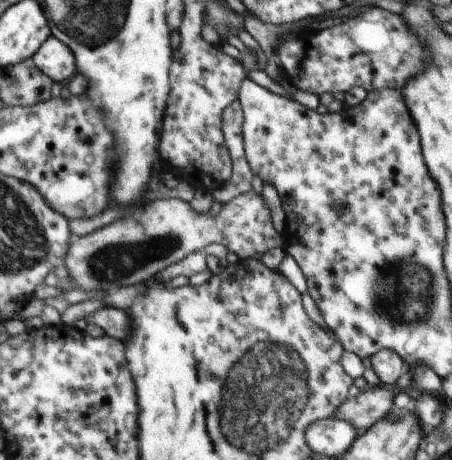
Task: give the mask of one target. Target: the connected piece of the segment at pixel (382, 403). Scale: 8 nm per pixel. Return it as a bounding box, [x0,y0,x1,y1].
[333,386,396,435]

